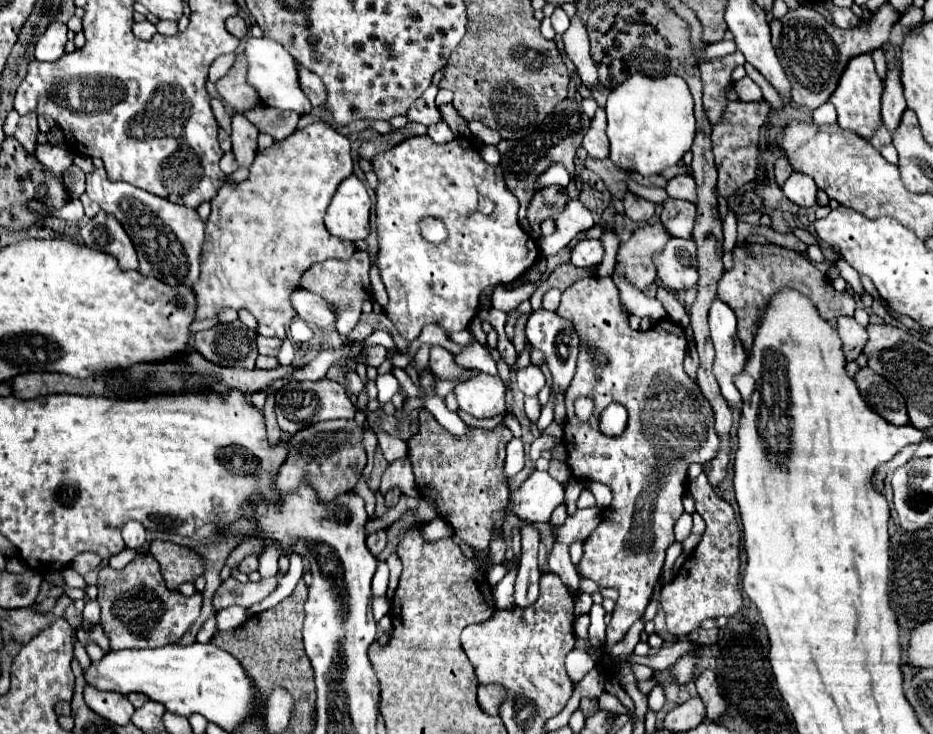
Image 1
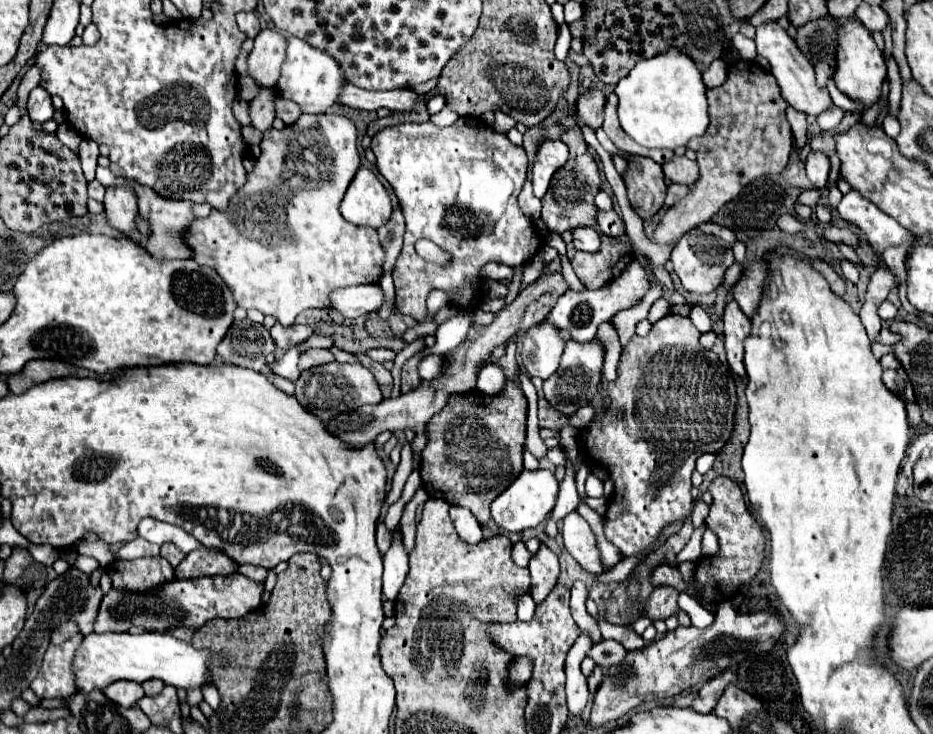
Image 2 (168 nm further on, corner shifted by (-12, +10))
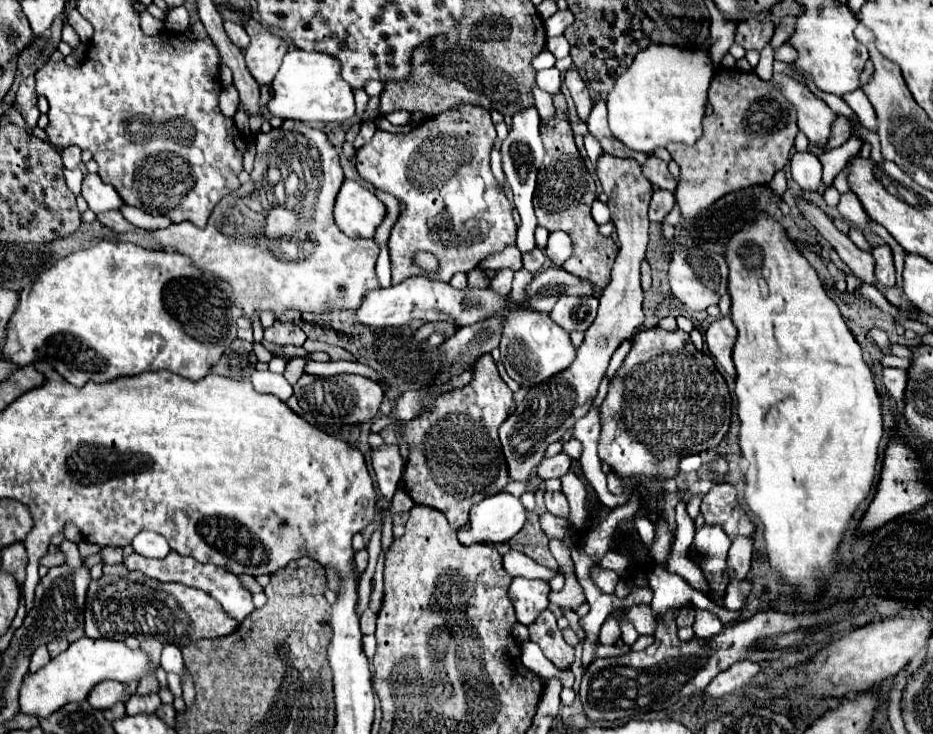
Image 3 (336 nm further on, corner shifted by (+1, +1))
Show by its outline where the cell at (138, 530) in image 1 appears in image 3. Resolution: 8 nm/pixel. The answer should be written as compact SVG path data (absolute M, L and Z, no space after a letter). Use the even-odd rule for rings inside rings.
M141 531L131 545L135 553L151 559L163 559L171 551L167 539L163 535L157 535L155 531Z

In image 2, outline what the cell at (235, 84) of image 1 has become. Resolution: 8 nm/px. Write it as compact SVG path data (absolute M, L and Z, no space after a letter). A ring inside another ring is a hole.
M262 30L254 38L254 50L248 54L248 76L262 88L274 88L280 78L282 58L286 56L286 38L276 30Z

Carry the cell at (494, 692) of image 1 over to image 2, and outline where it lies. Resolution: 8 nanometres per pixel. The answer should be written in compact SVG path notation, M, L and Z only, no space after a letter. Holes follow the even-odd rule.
M516 658L510 664L510 678L508 678L508 688L516 688L522 686L530 680L530 662L526 662L526 658Z

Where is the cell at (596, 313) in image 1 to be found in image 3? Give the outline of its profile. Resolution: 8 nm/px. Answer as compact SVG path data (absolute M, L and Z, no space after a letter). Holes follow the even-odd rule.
M661 327L649 329L649 331L641 331L641 333L637 333L637 337L633 339L633 349L627 353L627 357L625 357L619 373L615 375L615 379L609 383L609 393L607 393L605 401L601 403L599 457L601 457L603 461L607 461L607 463L611 465L611 469L617 471L617 475L621 475L621 477L639 477L641 481L645 481L645 485L647 485L647 497L649 497L649 501L647 501L645 507L647 507L647 511L655 511L655 509L659 509L659 499L661 499L661 495L663 495L663 489L661 489L659 485L651 483L647 477L653 477L653 479L659 479L659 481L669 479L669 477L675 477L679 459L681 459L681 457L687 457L687 455L697 455L697 453L707 451L707 449L711 449L711 447L717 447L717 445L721 443L721 439L725 437L725 433L727 433L727 429L729 429L729 423L731 423L731 395L729 395L727 383L725 383L725 379L723 379L721 373L717 375L715 363L713 363L713 359L711 359L709 355L703 357L703 355L697 351L697 357L695 357L695 345L691 343L689 333L685 333L685 331L675 331L675 333L671 333L671 331L665 331L665 329L661 329Z

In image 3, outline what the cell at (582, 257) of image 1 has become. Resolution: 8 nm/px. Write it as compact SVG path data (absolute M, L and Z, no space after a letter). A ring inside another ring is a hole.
M561 231L549 233L545 255L553 261L555 267L561 267L571 257L571 251L573 251L573 243L571 243L569 235L565 235Z

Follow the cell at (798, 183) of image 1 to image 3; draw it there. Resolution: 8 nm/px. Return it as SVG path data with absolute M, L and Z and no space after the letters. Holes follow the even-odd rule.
M795 153L789 161L791 175L803 191L819 191L821 187L821 163L811 153Z

